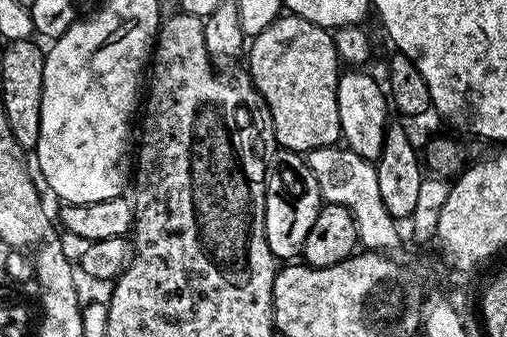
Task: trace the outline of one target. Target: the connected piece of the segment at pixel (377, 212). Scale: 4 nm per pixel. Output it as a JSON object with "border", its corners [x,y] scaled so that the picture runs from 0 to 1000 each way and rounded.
{"border":[[[637,436],[615,445],[604,460],[613,510],[627,534],[633,588],[655,605],[671,605],[690,620],[700,644],[710,721],[724,742],[751,751],[777,751],[789,727],[789,685],[783,653],[769,644],[748,582],[748,552],[740,487],[706,466],[684,436]]]}

